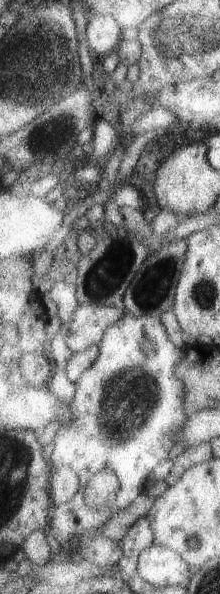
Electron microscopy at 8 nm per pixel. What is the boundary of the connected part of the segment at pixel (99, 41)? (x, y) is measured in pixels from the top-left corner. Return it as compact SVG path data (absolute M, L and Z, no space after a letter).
M90 16L87 38L90 50L99 57L117 51L123 42L124 29L113 16Z

